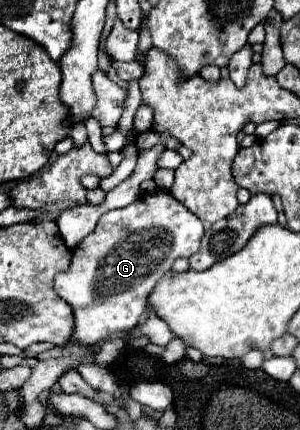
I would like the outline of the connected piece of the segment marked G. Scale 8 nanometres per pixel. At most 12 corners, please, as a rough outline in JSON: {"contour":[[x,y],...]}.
{"contour":[[169,190],[105,212],[55,292],[69,340],[137,326],[153,286],[199,250]]}

